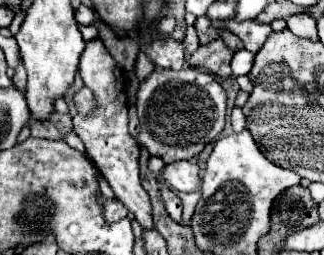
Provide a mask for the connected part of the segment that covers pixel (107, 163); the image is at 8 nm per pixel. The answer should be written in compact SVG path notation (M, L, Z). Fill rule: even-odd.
M95 38L95 40L87 42L87 46L85 46L85 50L81 54L79 74L83 78L83 84L89 90L93 90L97 106L95 106L95 110L91 110L85 116L75 114L73 116L73 128L81 136L91 160L97 164L97 168L101 170L105 180L109 182L111 190L115 192L115 198L121 200L129 208L129 212L135 216L135 220L141 226L153 226L149 196L143 190L141 180L139 180L139 154L141 154L141 148L131 138L131 134L127 130L129 118L127 118L127 92L125 92L123 68L113 62L113 58L107 52L107 48L103 46L103 42L99 38Z

